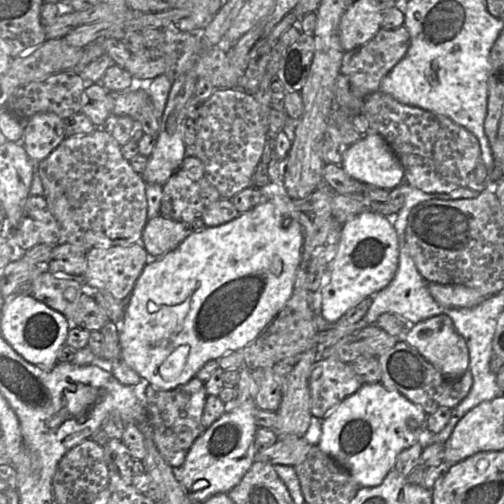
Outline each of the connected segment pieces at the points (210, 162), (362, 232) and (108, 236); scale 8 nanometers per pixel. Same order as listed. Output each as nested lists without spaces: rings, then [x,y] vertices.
[[[240,88],[217,89],[202,101],[196,122],[195,156],[204,166],[205,177],[217,188],[221,198],[231,199],[252,185],[259,164],[268,128],[262,123],[259,104]]]
[[[372,211],[362,212],[346,221],[331,266],[331,275],[321,288],[322,316],[330,324],[337,323],[354,305],[374,297],[394,278],[399,264],[399,245],[391,221]]]
[[[104,128],[91,133],[66,136],[45,159],[35,163],[44,197],[62,232],[63,241],[85,251],[91,248],[130,246],[140,242],[148,221],[146,182],[121,153],[121,146]]]

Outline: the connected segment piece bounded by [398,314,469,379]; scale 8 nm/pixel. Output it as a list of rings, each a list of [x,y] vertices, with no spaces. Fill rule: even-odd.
[[[439,314],[415,324],[409,324],[403,336],[398,338],[417,349],[447,379],[456,379],[469,369],[469,350],[466,341],[446,314]]]

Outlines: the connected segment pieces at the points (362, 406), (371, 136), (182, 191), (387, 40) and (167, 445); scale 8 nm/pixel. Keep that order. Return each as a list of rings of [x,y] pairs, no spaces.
[[[381,382],[363,384],[323,418],[317,446],[347,469],[360,487],[376,487],[394,469],[396,458],[404,449],[424,441],[420,427],[427,415],[420,405],[414,404],[398,391],[386,388]]]
[[[369,131],[344,152],[340,164],[352,178],[367,185],[392,190],[404,182],[400,160],[378,133]]]
[[[180,167],[163,185],[160,216],[190,224],[202,217],[204,208],[198,182]]]
[[[403,25],[396,30],[381,28],[366,44],[352,52],[345,52],[340,71],[348,77],[354,96],[363,100],[370,94],[379,91],[382,79],[405,56],[409,44],[410,35]]]
[[[197,376],[173,390],[161,390],[144,383],[147,421],[152,427],[159,453],[172,468],[180,468],[183,465],[192,444],[206,429],[202,423],[202,414],[207,396],[204,382]]]

